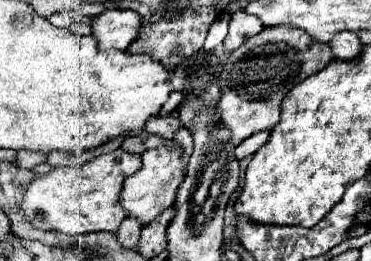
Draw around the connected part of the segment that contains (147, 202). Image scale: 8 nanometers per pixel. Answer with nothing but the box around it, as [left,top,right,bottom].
[122,146,186,224]

